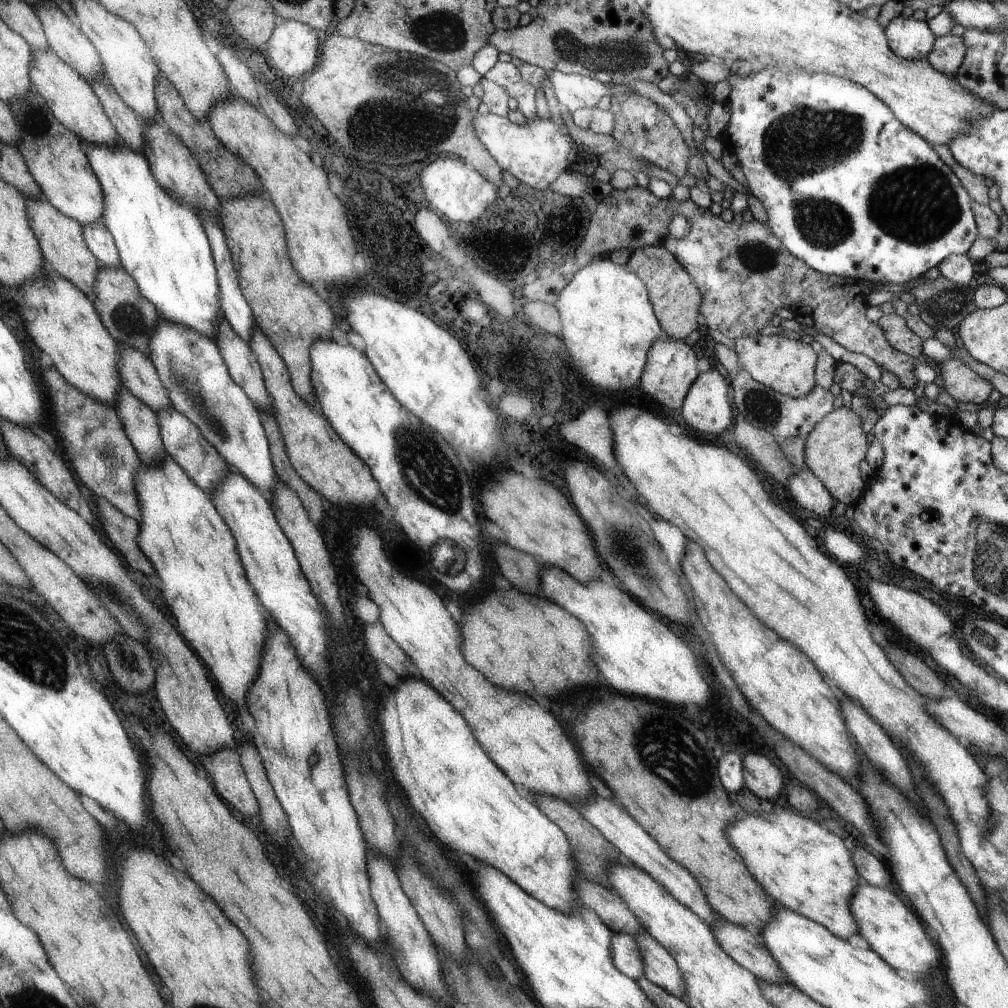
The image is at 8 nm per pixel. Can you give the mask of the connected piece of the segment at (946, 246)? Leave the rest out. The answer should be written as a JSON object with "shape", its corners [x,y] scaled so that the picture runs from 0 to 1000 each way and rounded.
{"shape":[[[760,66],[739,77],[734,77],[724,70],[721,78],[725,83],[725,91],[721,96],[725,112],[716,139],[720,146],[731,155],[740,176],[739,185],[742,185],[744,190],[753,196],[760,206],[762,224],[777,239],[778,246],[781,246],[782,250],[794,255],[807,267],[821,274],[841,275],[873,282],[873,289],[866,289],[860,294],[861,303],[869,304],[877,300],[892,298],[889,290],[879,285],[906,279],[919,273],[923,266],[931,265],[940,253],[958,253],[962,248],[964,241],[970,235],[969,222],[964,210],[965,200],[951,180],[950,174],[935,161],[922,140],[908,129],[901,127],[866,91],[830,75],[803,72],[793,68],[790,70],[774,69],[772,66]]]}

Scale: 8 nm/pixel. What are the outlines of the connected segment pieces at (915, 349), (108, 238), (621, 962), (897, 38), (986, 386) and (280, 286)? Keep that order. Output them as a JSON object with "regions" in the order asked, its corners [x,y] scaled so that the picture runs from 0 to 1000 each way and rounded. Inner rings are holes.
{"regions":[[[[889,312],[876,313],[871,321],[879,330],[883,342],[909,356],[916,353],[916,337],[899,322],[898,315]]],[[[102,220],[82,223],[82,234],[103,265],[121,265],[112,234]]],[[[610,926],[607,931],[609,956],[615,964],[627,969],[629,973],[639,968],[637,941],[629,929],[621,926]]],[[[890,15],[878,27],[881,44],[898,59],[919,59],[929,40],[928,33],[921,25],[919,21],[910,19],[907,15]]],[[[953,355],[936,357],[930,365],[937,377],[937,385],[950,400],[954,398],[976,402],[980,398],[985,386],[984,380],[975,376]]],[[[249,192],[230,197],[218,196],[218,200],[221,217],[217,221],[235,267],[238,288],[250,307],[253,321],[281,354],[297,392],[306,401],[314,404],[307,347],[313,336],[329,336],[327,327],[331,312],[312,290],[312,285],[294,272],[286,254],[282,224],[273,202],[266,196]]]]}

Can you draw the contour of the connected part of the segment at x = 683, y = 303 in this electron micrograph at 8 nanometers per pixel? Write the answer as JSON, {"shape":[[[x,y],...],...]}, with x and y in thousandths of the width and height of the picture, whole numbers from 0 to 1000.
{"shape":[[[642,243],[630,247],[623,257],[621,266],[631,271],[642,283],[645,300],[661,333],[679,337],[685,329],[692,325],[690,315],[696,310],[697,293],[688,276],[661,245]]]}

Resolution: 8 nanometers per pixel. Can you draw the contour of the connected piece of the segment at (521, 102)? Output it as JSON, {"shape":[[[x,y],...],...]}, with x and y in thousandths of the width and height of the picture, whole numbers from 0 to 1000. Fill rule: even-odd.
{"shape":[[[494,60],[480,76],[500,87],[502,93],[514,101],[513,107],[522,117],[529,116],[532,112],[532,88],[524,80],[518,78],[513,65],[507,62]]]}

